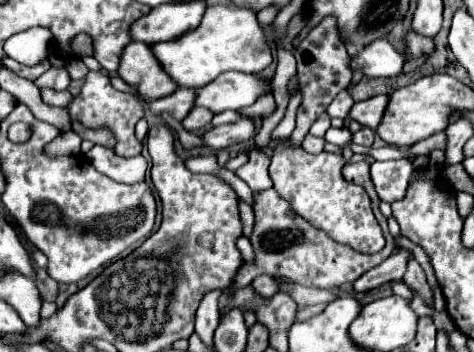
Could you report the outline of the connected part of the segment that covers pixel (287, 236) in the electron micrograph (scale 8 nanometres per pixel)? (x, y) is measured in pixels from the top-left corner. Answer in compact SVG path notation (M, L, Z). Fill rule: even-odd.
M367 163L345 165L342 174L345 180L362 186L369 195L373 213L381 226L385 239L387 239L385 247L375 255L357 253L348 245L329 239L323 231L317 231L313 225L309 225L305 219L301 219L297 213L293 213L293 209L285 203L285 199L281 199L277 195L277 191L265 189L261 193L253 193L255 225L253 225L253 233L251 233L249 241L253 245L255 259L251 263L243 261L243 265L237 271L237 277L233 279L229 289L241 289L241 285L251 285L251 281L263 273L269 273L275 277L289 277L303 287L337 289L343 283L353 283L363 273L367 273L369 269L373 269L375 265L379 265L381 261L385 261L391 255L391 251L395 247L395 239L389 233L387 219L380 212L380 199L375 193L375 187L373 187L373 181L369 175L369 165Z

